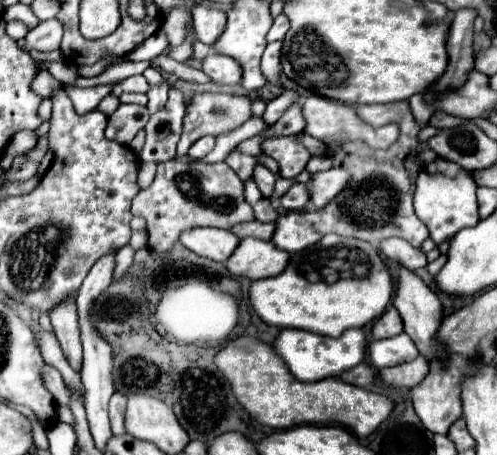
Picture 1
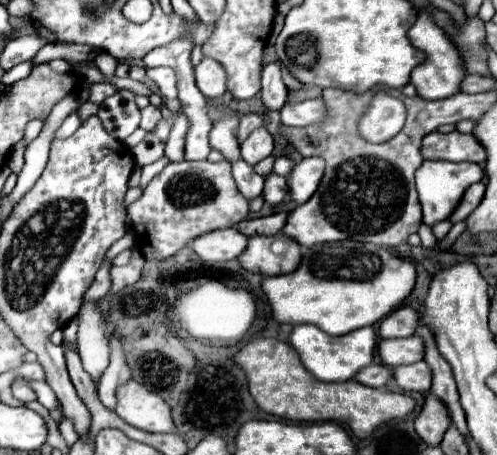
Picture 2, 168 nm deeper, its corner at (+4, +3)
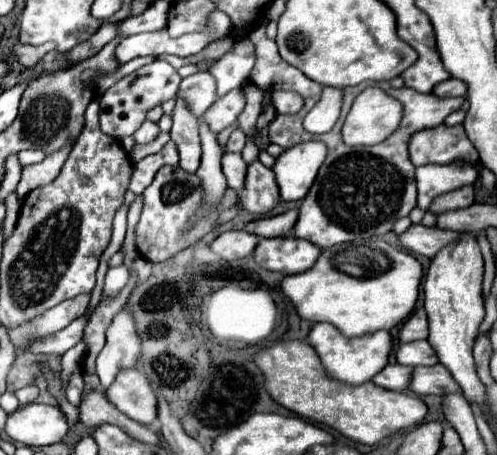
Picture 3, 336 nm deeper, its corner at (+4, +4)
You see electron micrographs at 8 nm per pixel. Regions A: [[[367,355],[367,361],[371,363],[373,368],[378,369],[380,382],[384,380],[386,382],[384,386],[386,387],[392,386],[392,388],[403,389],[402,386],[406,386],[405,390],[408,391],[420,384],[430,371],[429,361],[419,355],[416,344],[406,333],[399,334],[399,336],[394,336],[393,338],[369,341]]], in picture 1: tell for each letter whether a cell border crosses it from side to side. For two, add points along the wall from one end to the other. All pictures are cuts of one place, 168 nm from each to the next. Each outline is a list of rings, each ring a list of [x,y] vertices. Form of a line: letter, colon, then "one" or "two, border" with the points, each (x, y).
A: two, border (418, 355), (410, 361), (389, 365), (378, 370)

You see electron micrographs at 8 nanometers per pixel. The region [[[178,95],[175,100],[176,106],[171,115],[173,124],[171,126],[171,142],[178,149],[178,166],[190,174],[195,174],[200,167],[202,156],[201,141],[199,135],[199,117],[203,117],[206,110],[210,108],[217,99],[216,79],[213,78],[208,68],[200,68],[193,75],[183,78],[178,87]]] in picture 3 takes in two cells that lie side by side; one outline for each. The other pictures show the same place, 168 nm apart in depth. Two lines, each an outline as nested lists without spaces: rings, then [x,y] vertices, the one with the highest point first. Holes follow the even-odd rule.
[[[200,68],[193,75],[183,78],[178,87],[177,97],[188,106],[195,117],[203,117],[217,99],[216,79],[208,68]]]
[[[177,97],[176,106],[171,115],[171,142],[178,149],[178,166],[190,174],[195,174],[200,167],[202,156],[201,141],[199,135],[199,117],[190,113],[188,106]]]

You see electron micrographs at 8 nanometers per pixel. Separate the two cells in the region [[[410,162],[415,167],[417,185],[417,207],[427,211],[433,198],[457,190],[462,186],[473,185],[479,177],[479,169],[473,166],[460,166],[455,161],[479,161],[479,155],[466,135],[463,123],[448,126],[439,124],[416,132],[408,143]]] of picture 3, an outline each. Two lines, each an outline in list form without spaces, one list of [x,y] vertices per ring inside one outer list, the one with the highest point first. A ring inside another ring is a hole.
[[[443,123],[414,133],[408,143],[408,152],[414,167],[452,164],[459,160],[479,161],[463,123],[454,126]]]
[[[456,163],[415,167],[417,207],[427,211],[433,198],[462,186],[473,185],[478,177],[479,169]]]

